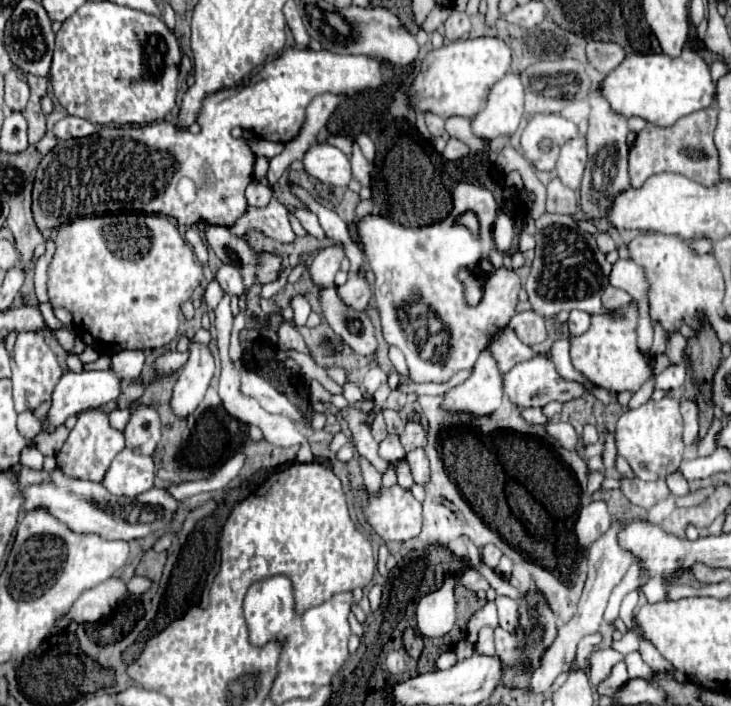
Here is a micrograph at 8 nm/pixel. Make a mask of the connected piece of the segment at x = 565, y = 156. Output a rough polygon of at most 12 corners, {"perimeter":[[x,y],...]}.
{"perimeter":[[585,137],[561,147],[555,173],[577,191],[587,163]]}

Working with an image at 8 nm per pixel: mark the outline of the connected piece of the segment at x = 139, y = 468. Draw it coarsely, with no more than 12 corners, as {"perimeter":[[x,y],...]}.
{"perimeter":[[123,449],[103,485],[113,495],[149,491],[155,465],[147,455]]}

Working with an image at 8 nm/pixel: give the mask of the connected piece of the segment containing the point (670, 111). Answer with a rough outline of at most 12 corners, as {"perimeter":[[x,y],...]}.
{"perimeter":[[691,47],[627,55],[599,81],[615,113],[667,127],[713,103]]}

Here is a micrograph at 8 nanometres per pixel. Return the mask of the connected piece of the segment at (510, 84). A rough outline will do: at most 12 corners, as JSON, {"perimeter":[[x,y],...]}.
{"perimeter":[[517,73],[497,81],[471,119],[485,141],[513,135],[525,89]]}

